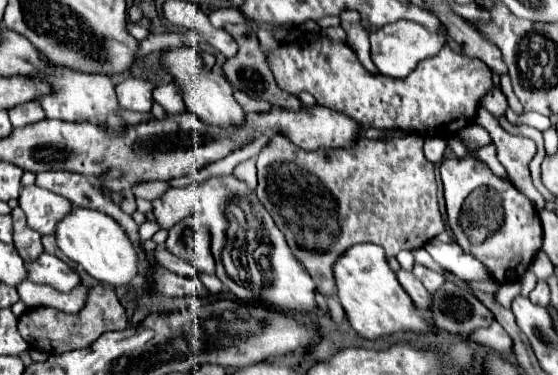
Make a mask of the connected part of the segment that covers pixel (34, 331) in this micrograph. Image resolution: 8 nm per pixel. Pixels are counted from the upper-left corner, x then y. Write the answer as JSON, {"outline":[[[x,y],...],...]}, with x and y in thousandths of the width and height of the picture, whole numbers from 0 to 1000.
{"outline":[[[190,760],[161,765],[158,787],[154,787],[154,813],[140,835],[115,835],[97,819],[65,819],[65,824],[50,824],[32,851],[32,883],[43,899],[43,909],[54,915],[54,925],[79,936],[86,947],[151,931],[161,915],[168,915],[183,888],[215,883],[226,872],[229,872],[226,829],[215,813],[204,771],[190,765]]]}

